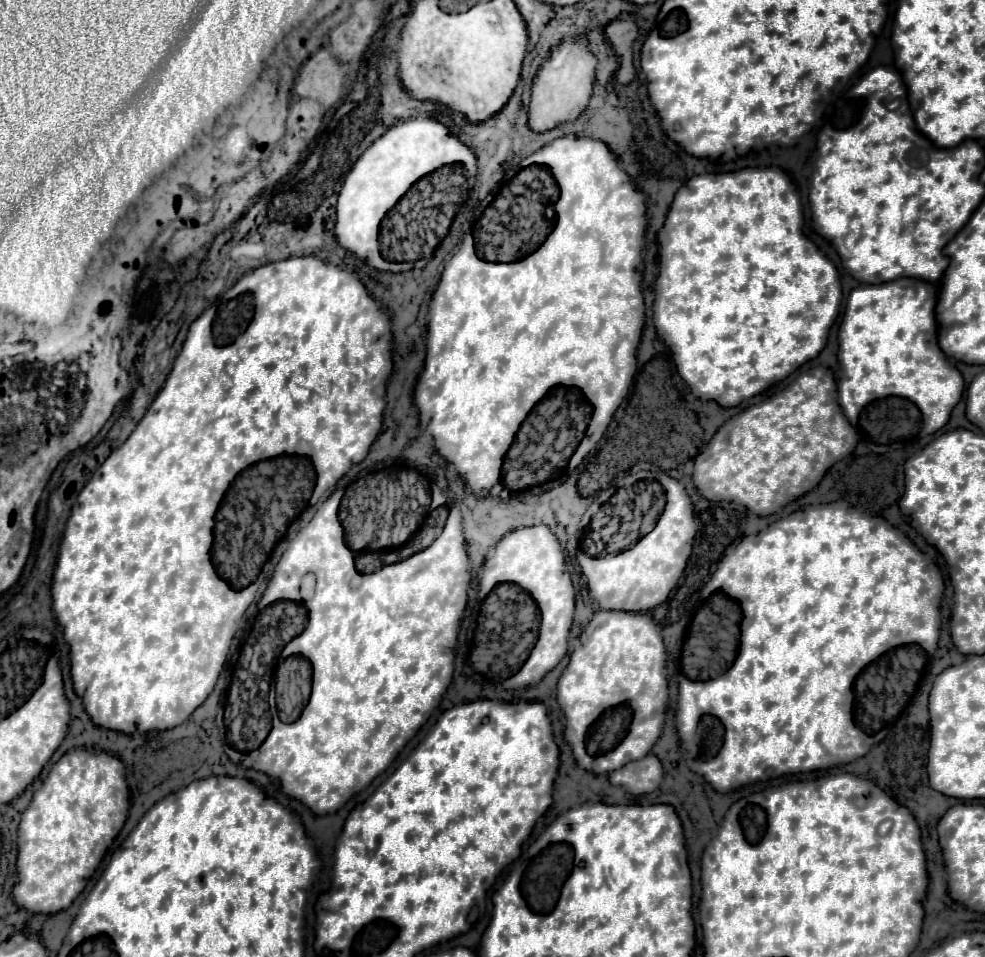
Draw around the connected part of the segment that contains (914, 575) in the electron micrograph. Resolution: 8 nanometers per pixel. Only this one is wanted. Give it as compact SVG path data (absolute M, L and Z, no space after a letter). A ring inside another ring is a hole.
M825 503L825 505L811 505L811 507L797 509L787 517L771 523L757 535L741 538L739 543L728 549L729 551L724 553L718 562L715 572L703 586L701 597L709 598L713 591L719 589L741 603L743 607L741 647L735 663L725 675L709 681L691 681L683 677L679 683L677 731L683 741L683 749L691 761L691 769L703 775L717 791L727 793L741 785L775 779L787 773L805 773L805 771L815 771L819 767L829 769L829 767L845 765L869 753L869 749L879 743L881 733L867 735L861 727L857 727L853 717L853 703L855 703L853 681L865 665L869 665L873 659L883 655L887 649L907 645L907 643L919 643L927 653L935 651L941 635L941 597L945 591L945 581L939 567L933 563L933 559L929 559L923 551L919 551L905 533L897 531L887 519L859 511L849 503Z

